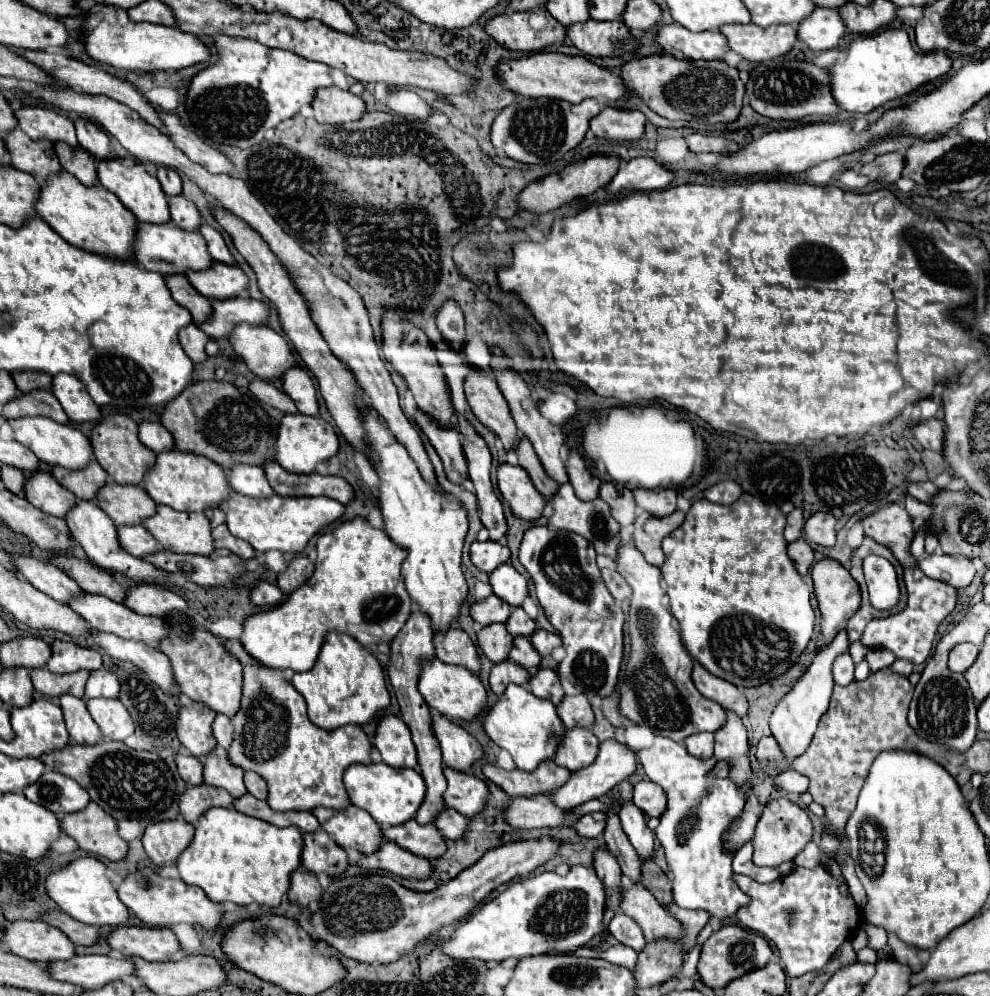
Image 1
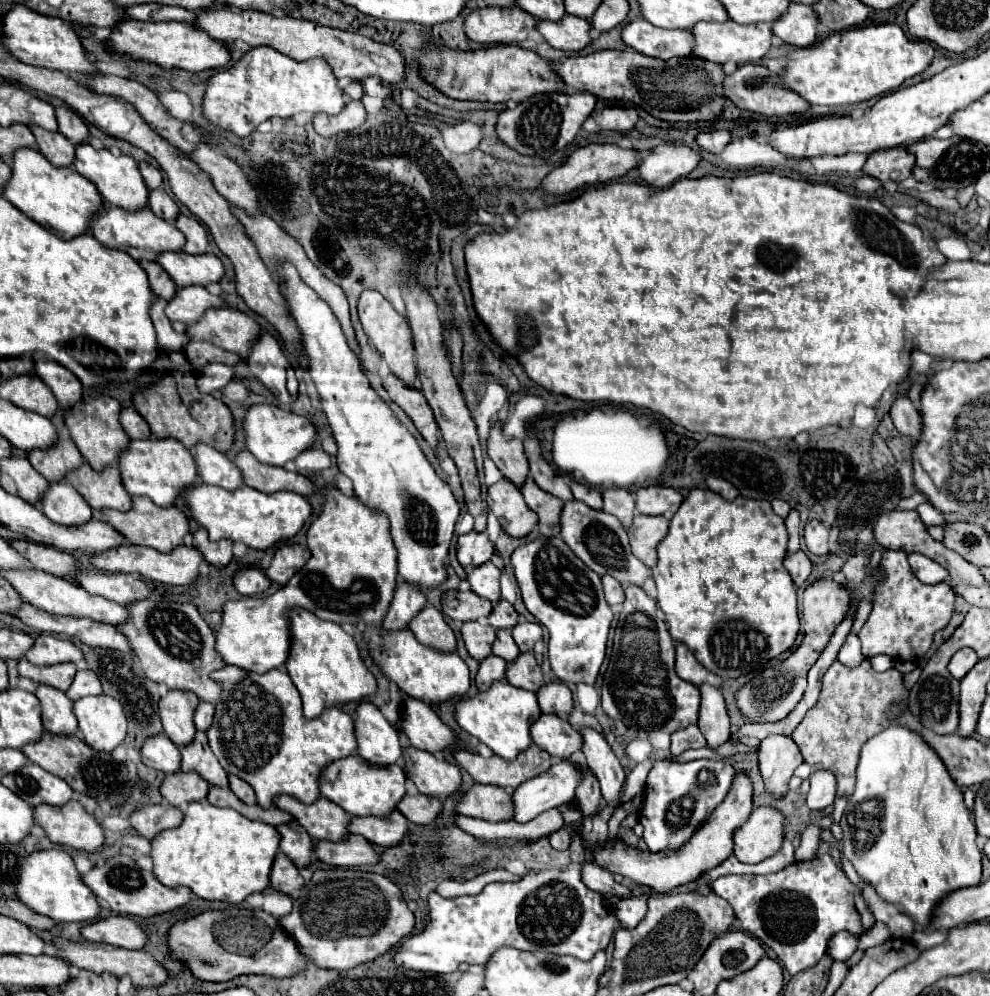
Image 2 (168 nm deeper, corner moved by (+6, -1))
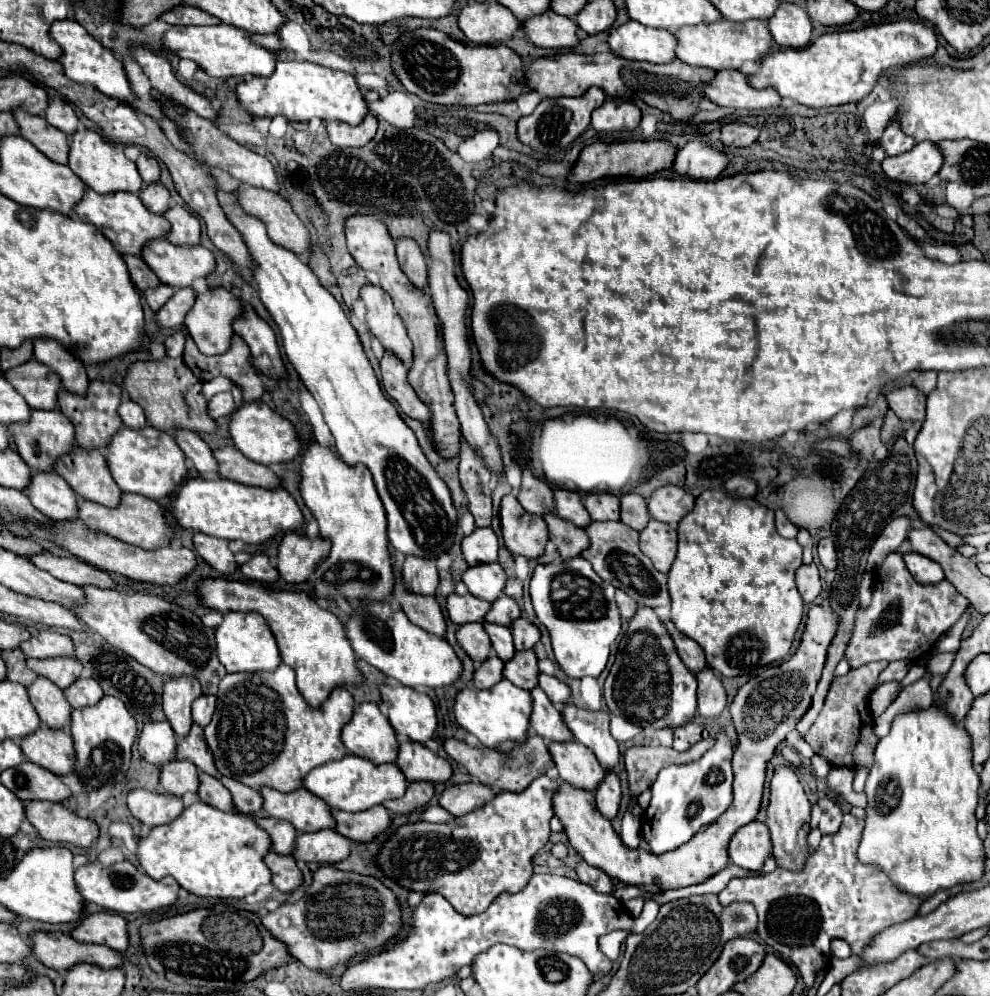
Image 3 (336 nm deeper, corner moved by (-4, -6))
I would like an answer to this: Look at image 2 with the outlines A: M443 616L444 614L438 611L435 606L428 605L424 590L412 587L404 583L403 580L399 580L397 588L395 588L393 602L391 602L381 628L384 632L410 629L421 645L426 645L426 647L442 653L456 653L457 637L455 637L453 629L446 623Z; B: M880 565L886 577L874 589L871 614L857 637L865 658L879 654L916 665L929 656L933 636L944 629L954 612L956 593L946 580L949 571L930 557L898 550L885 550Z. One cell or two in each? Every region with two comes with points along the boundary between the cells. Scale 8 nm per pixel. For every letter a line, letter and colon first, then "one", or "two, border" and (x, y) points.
A: two, border (427, 605), (408, 623), (408, 628)
B: two, border (908, 554), (908, 565), (922, 582), (930, 584), (945, 582)

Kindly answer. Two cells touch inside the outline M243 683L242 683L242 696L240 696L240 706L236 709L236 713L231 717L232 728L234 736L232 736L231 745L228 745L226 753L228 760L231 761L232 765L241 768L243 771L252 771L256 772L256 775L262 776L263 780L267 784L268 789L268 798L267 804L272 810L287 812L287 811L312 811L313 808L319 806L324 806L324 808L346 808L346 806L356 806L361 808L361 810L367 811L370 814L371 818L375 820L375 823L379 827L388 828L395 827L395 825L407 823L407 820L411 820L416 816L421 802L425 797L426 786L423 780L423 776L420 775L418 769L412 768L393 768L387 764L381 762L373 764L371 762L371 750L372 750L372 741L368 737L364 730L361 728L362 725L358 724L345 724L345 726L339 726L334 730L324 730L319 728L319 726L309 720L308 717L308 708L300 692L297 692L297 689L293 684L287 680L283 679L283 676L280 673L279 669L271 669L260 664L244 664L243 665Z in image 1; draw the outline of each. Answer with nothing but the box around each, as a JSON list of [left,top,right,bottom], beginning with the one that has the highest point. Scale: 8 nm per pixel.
[[226,664,372,812],[343,762,426,828]]

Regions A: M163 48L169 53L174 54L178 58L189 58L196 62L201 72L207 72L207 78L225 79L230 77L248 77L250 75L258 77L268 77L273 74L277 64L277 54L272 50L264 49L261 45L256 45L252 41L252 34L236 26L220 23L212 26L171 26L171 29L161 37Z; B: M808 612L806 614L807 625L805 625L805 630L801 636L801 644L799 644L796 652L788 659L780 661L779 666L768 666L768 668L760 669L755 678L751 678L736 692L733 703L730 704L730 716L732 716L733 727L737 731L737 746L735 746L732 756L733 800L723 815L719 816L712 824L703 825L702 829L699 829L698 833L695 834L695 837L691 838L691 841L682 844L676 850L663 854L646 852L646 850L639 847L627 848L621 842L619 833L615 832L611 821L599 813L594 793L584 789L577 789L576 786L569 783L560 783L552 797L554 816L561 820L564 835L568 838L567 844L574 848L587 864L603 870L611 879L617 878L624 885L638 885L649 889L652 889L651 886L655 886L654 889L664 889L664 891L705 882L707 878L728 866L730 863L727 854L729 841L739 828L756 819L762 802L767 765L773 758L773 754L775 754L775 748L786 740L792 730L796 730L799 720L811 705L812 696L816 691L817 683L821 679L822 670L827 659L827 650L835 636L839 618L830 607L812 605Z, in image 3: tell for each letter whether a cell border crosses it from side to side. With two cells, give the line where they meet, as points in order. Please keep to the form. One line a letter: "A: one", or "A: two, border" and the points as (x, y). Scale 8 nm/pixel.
A: one
B: one

